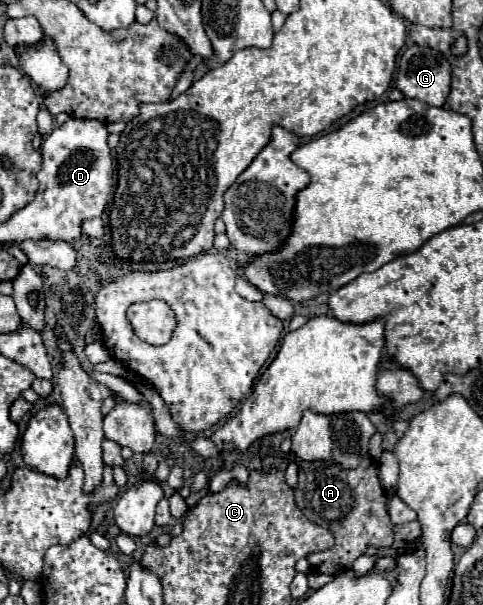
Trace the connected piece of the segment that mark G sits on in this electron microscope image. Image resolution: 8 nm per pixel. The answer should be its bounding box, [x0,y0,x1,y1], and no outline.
[396,45,452,107]

